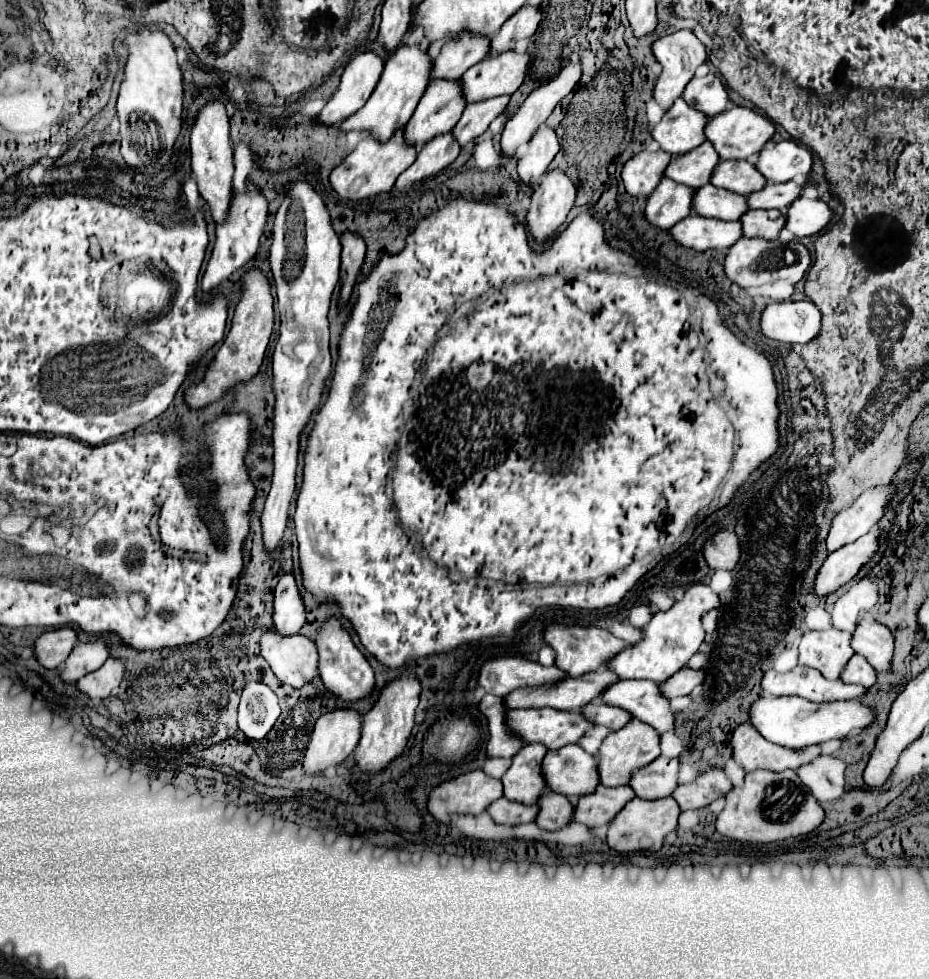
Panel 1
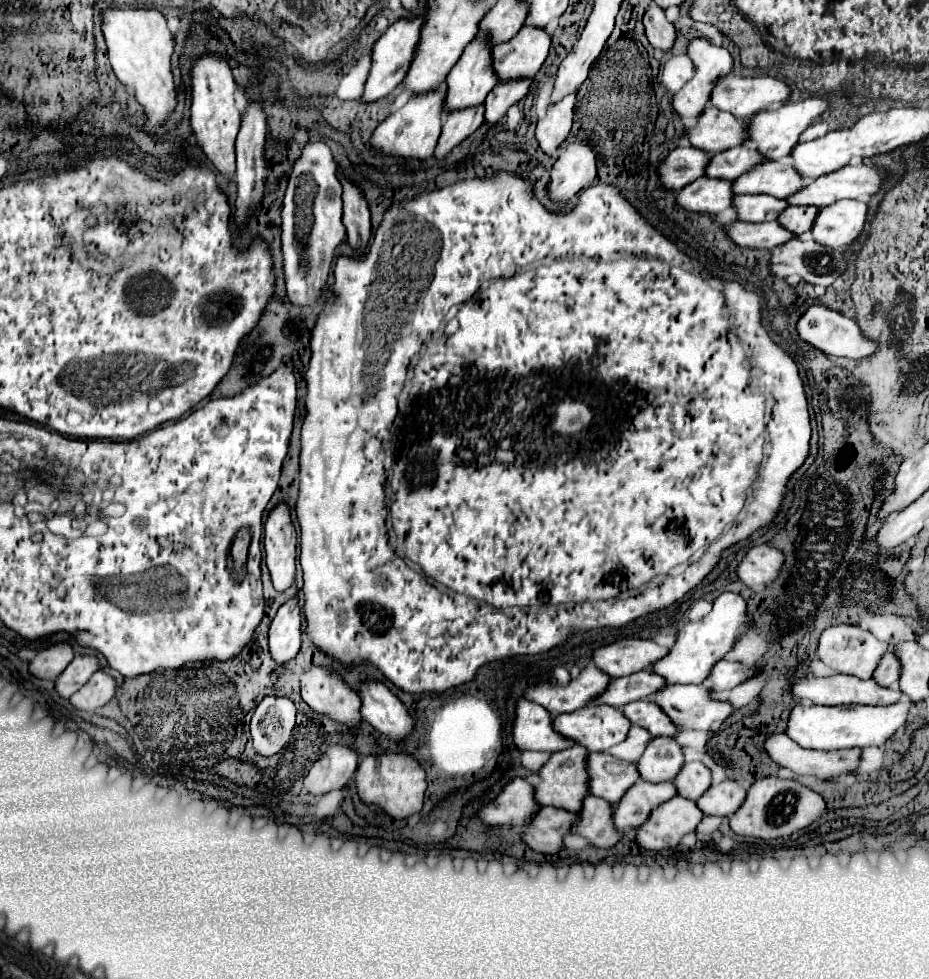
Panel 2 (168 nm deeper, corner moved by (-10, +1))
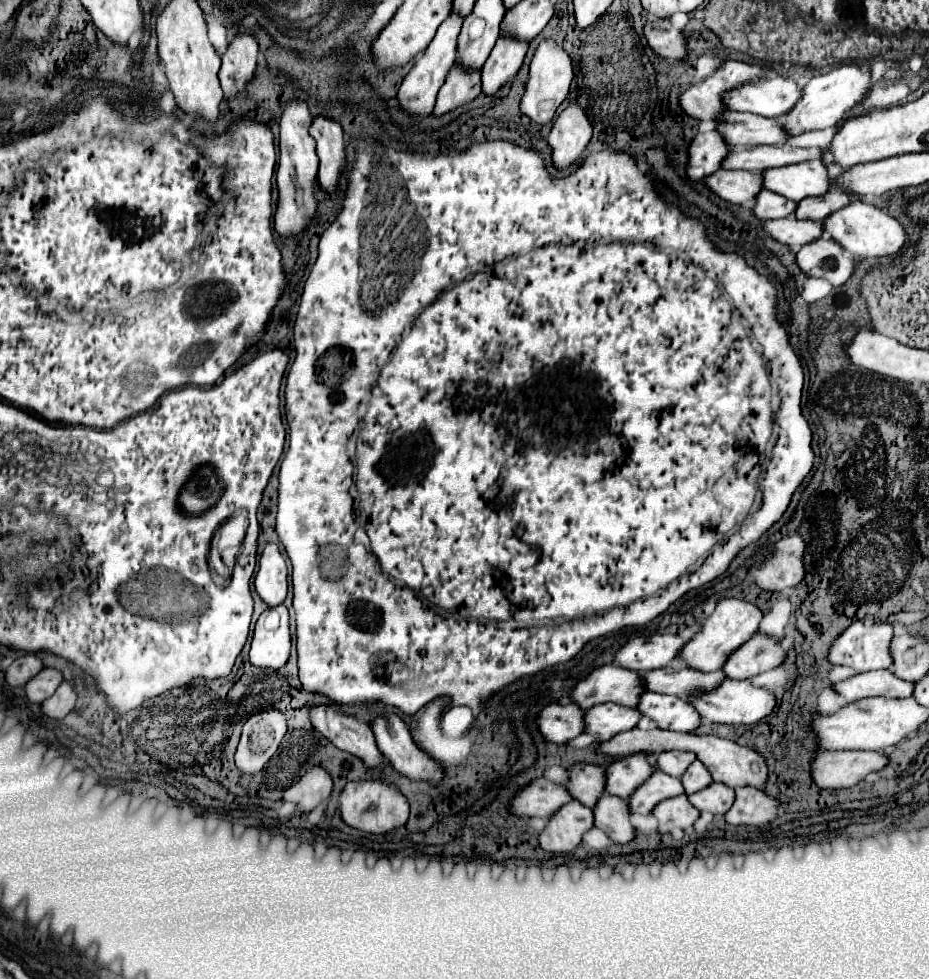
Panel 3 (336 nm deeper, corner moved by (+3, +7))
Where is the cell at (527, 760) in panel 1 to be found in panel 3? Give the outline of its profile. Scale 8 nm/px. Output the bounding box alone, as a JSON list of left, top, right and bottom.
[565,762,605,806]

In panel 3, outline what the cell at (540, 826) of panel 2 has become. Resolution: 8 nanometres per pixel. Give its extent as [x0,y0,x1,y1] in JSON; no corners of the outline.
[539,800,593,854]

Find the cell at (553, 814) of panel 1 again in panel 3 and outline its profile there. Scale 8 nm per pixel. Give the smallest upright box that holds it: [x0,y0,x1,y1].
[593,794,635,844]

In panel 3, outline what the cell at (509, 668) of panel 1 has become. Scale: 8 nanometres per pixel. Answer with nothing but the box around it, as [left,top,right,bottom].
[571,664,643,710]

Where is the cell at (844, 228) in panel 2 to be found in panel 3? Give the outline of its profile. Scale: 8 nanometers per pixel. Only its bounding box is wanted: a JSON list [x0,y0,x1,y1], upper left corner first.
[823,200,907,258]

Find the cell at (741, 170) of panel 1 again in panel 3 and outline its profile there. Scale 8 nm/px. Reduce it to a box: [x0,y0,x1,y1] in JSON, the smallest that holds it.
[761,158,829,200]

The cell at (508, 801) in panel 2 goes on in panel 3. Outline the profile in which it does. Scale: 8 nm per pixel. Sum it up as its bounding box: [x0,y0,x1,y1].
[509,778,571,818]

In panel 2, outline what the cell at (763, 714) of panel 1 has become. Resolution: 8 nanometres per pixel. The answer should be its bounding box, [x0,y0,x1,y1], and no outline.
[786,700,912,750]

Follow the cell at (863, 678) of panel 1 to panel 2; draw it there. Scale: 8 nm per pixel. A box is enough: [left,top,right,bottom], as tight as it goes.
[874,652,900,686]

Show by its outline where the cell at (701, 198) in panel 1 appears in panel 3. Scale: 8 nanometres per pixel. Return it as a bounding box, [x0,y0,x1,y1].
[753,190,795,220]

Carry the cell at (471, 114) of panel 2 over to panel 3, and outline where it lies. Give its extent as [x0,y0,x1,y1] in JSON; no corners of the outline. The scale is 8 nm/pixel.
[433,64,481,116]

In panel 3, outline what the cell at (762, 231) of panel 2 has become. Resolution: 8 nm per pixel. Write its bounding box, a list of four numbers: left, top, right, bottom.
[761,216,823,248]

